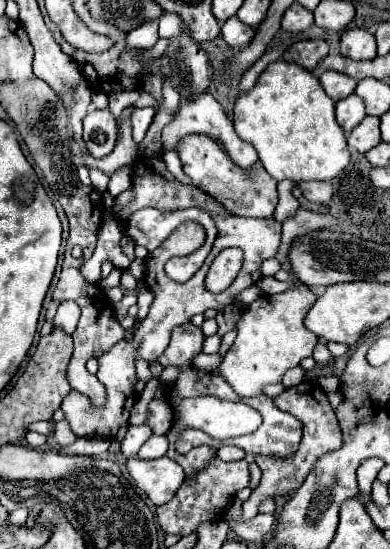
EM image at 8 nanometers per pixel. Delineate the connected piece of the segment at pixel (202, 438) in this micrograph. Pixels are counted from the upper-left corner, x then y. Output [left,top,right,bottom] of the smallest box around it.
[176,429,221,453]

